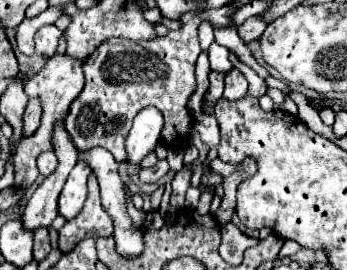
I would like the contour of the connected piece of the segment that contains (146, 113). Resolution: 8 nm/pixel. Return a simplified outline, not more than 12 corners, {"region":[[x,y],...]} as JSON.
{"region":[[145,107],[133,119],[125,143],[129,163],[161,141],[163,115]]}

